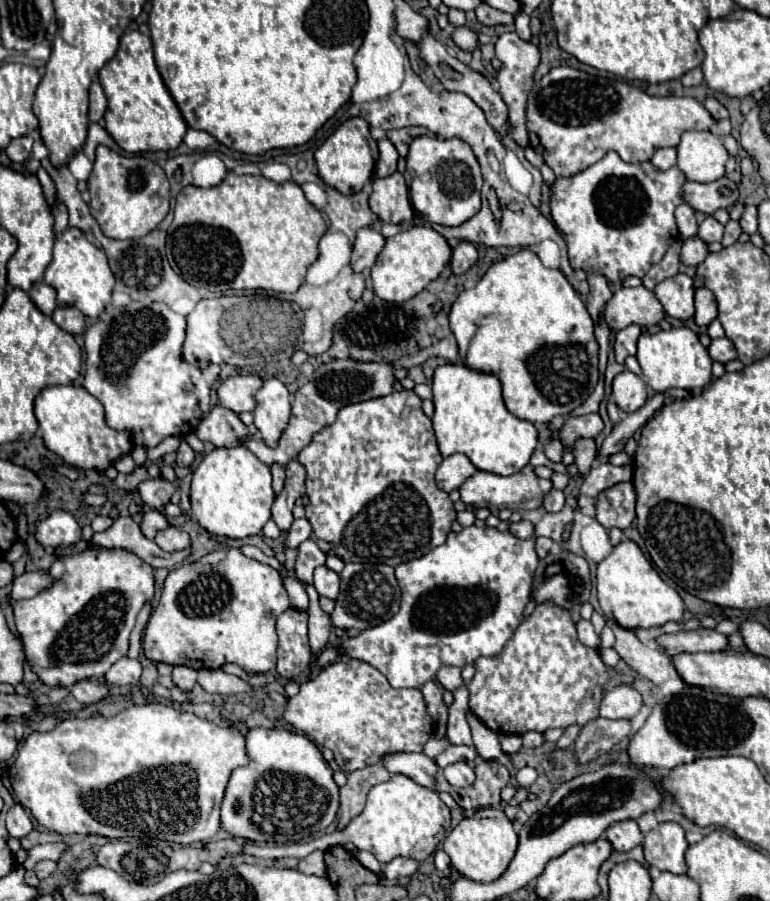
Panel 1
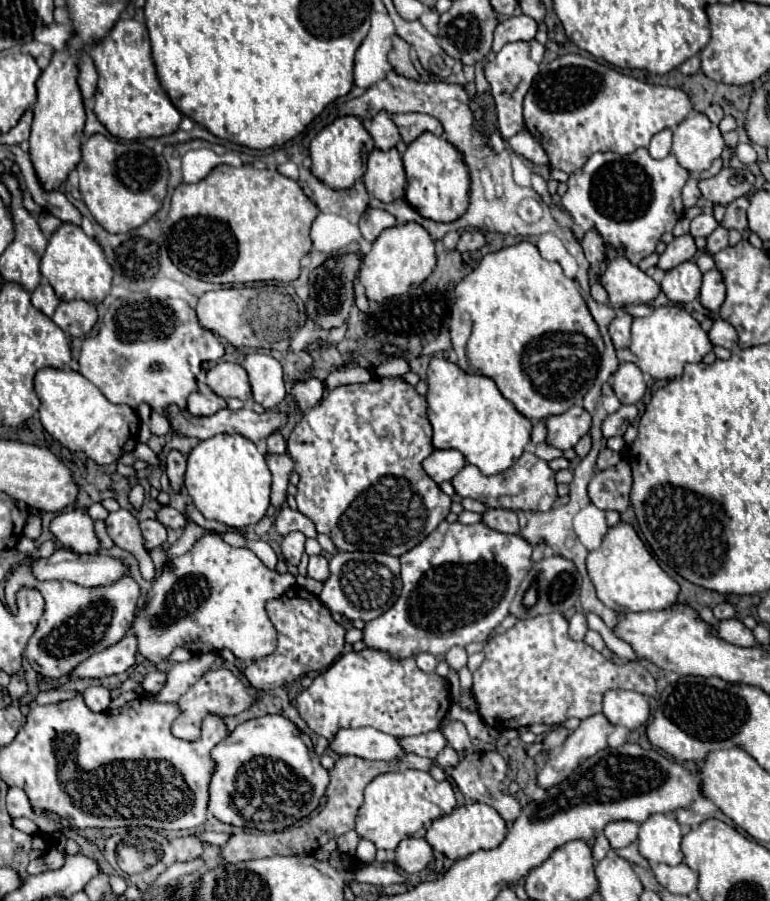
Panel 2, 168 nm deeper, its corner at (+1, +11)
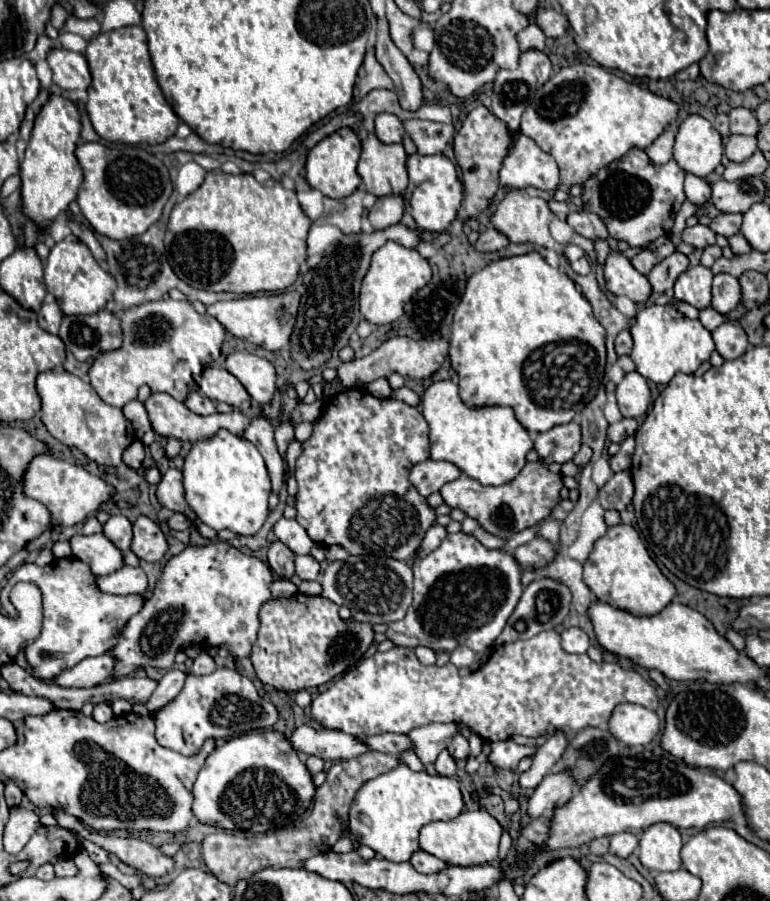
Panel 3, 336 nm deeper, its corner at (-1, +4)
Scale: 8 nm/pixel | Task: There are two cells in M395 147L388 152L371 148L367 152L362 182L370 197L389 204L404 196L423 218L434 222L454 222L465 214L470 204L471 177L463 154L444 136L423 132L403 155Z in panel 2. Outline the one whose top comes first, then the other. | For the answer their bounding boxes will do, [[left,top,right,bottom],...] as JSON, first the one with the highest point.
[[402,132,471,222],[362,147,406,204]]

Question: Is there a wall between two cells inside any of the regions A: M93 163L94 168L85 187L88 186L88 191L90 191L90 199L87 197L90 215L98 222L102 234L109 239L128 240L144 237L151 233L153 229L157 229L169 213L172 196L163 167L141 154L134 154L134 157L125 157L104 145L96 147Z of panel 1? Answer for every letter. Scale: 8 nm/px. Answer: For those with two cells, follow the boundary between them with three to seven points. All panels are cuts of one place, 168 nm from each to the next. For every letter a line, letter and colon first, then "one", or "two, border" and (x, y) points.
A: one

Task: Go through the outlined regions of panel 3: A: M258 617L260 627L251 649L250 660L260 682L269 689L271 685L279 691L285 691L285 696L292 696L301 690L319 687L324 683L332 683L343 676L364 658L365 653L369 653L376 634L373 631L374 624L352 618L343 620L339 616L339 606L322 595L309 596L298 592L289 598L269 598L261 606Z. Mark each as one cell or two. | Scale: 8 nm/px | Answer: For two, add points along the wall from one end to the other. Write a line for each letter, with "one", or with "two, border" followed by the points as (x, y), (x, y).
A: one

